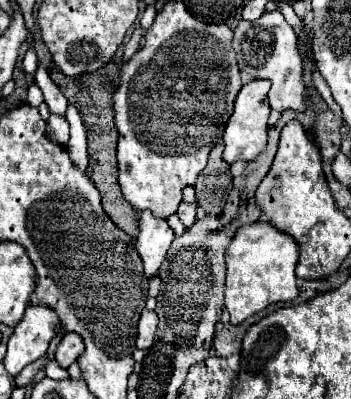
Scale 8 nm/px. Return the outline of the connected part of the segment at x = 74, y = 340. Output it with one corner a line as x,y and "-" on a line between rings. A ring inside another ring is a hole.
66,334
58,348
56,348
56,362
62,366
62,368
68,368
72,362
78,360
80,352
84,352
84,342
80,340
80,336
76,334

